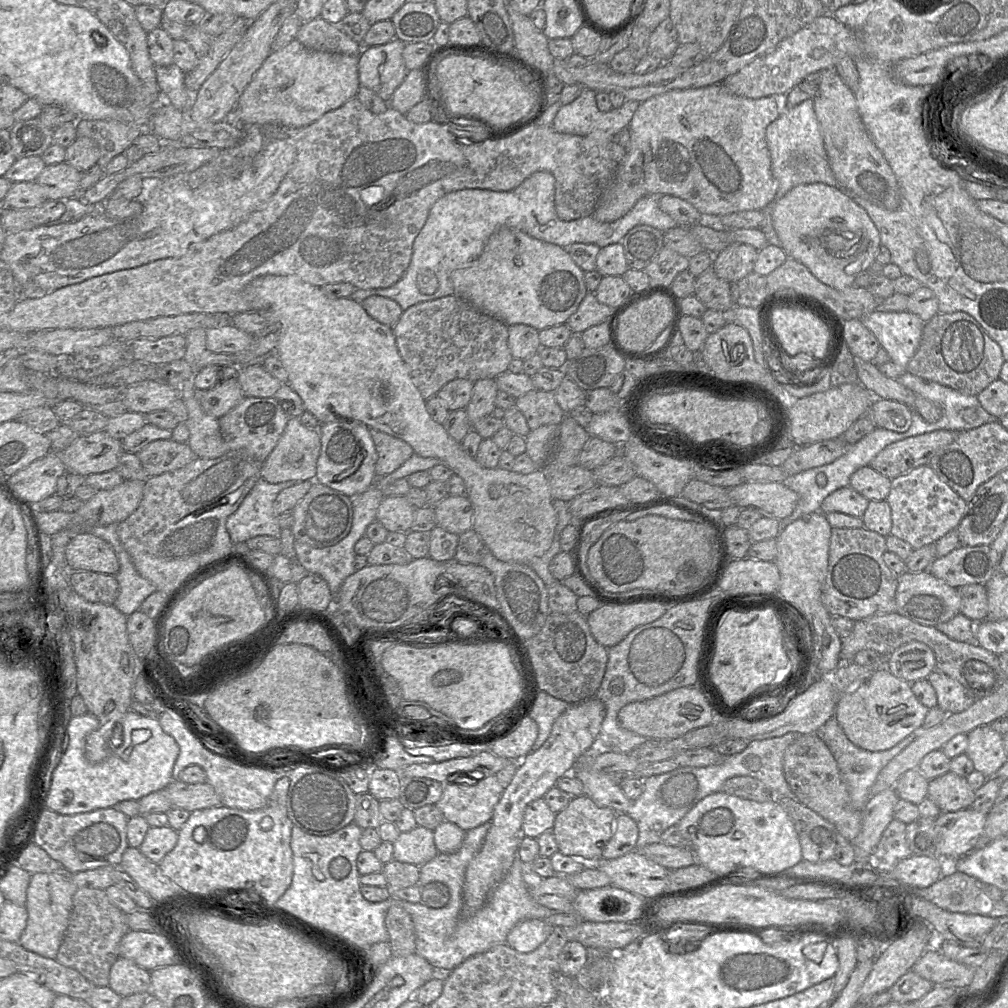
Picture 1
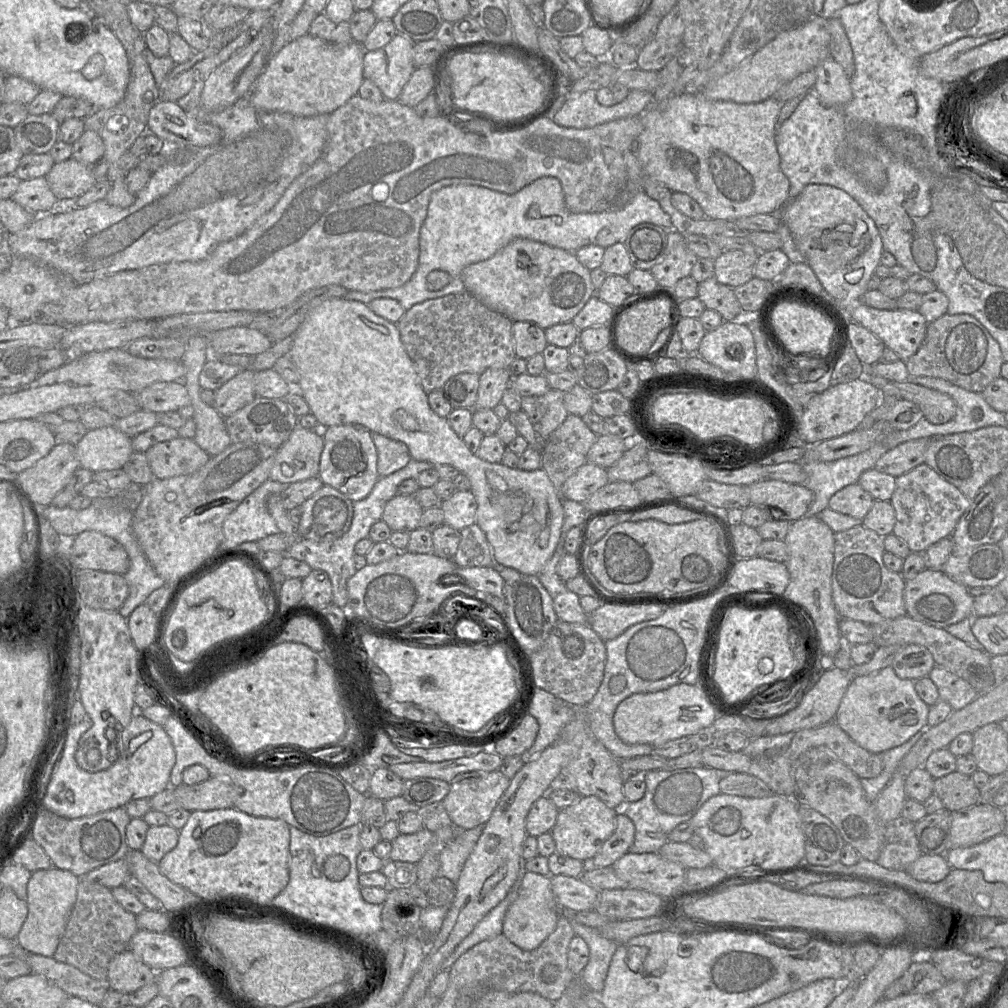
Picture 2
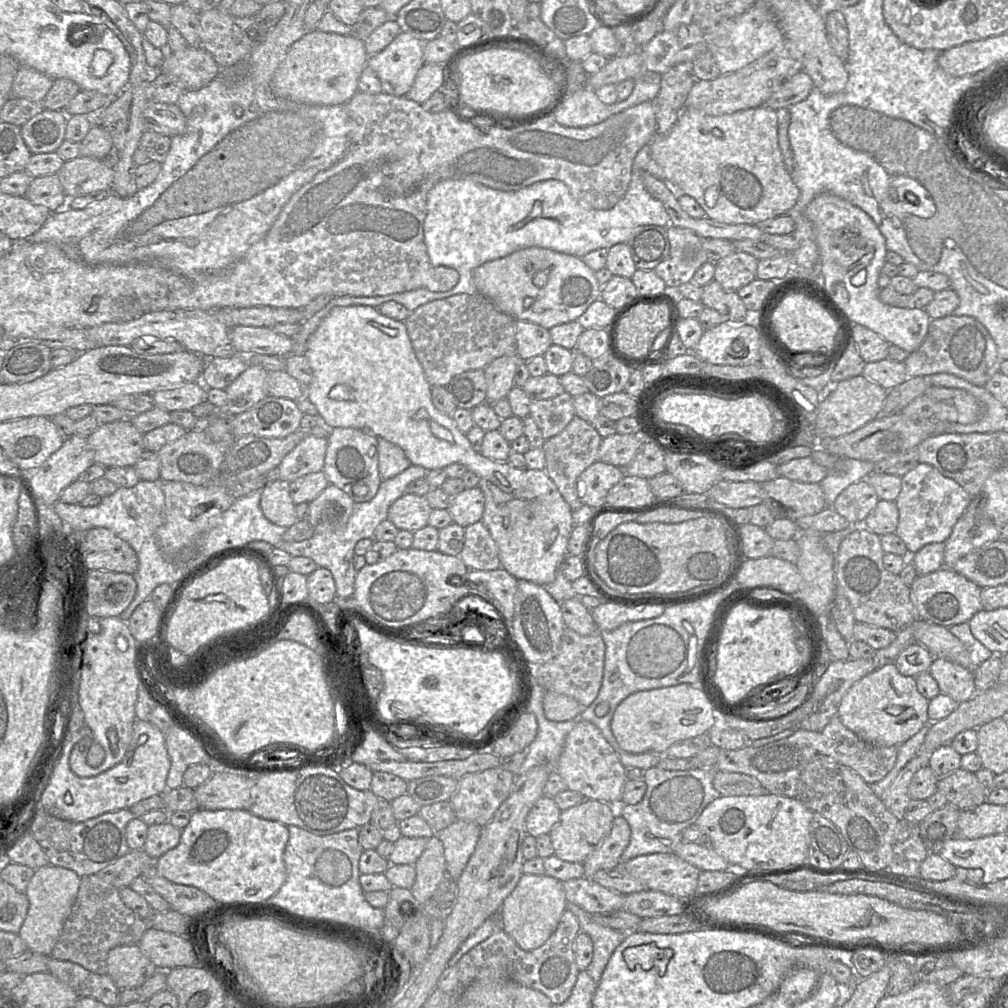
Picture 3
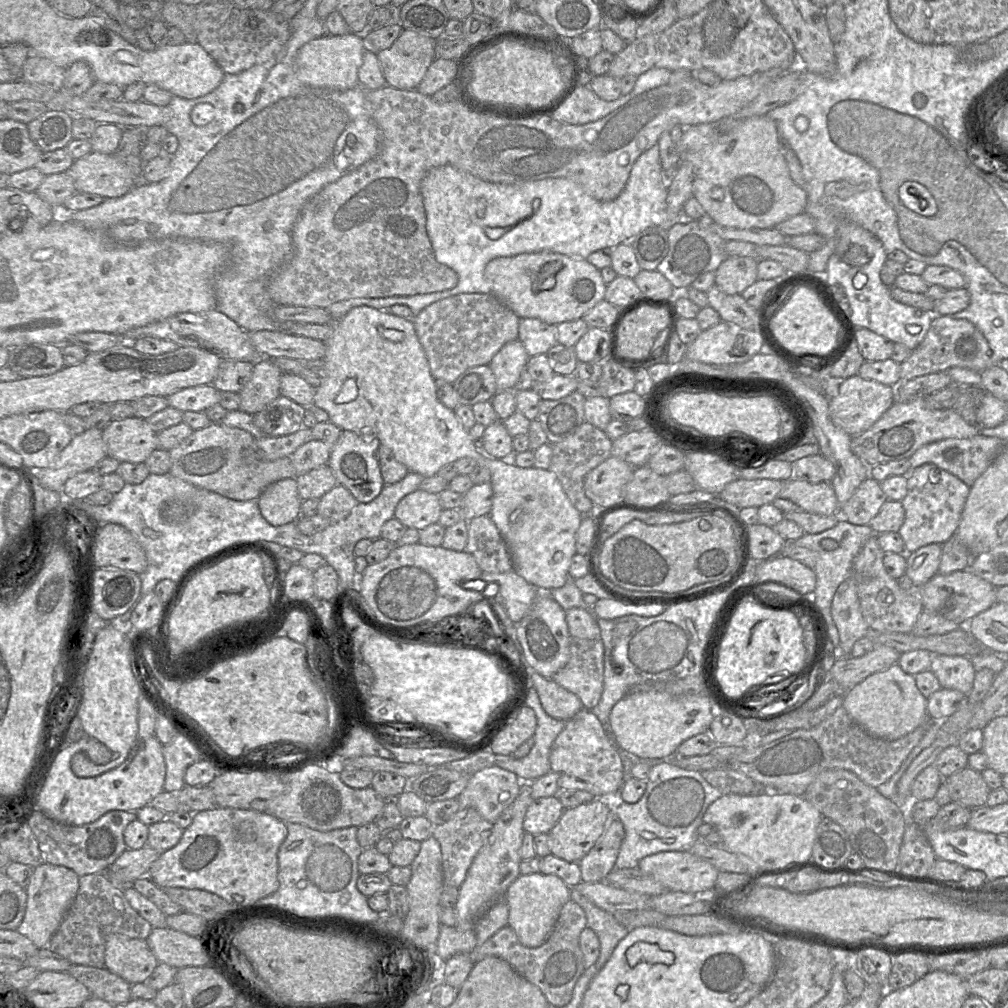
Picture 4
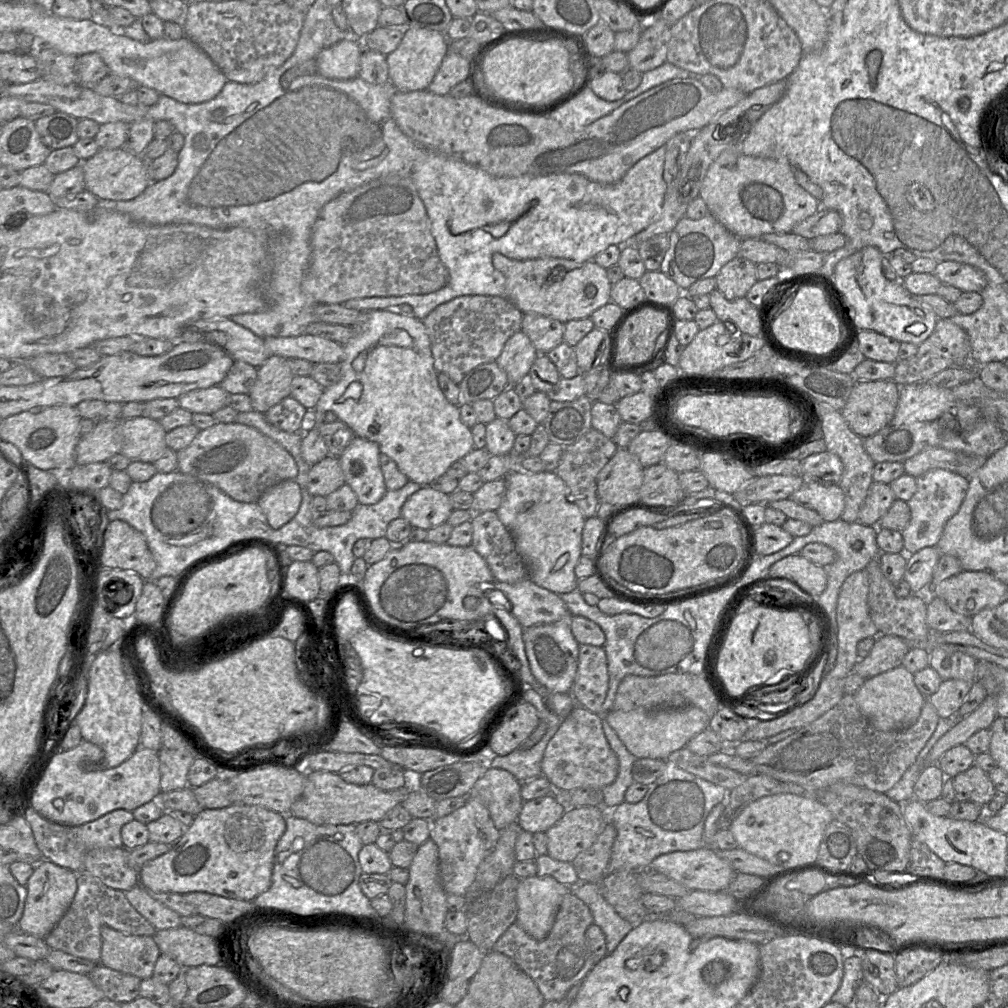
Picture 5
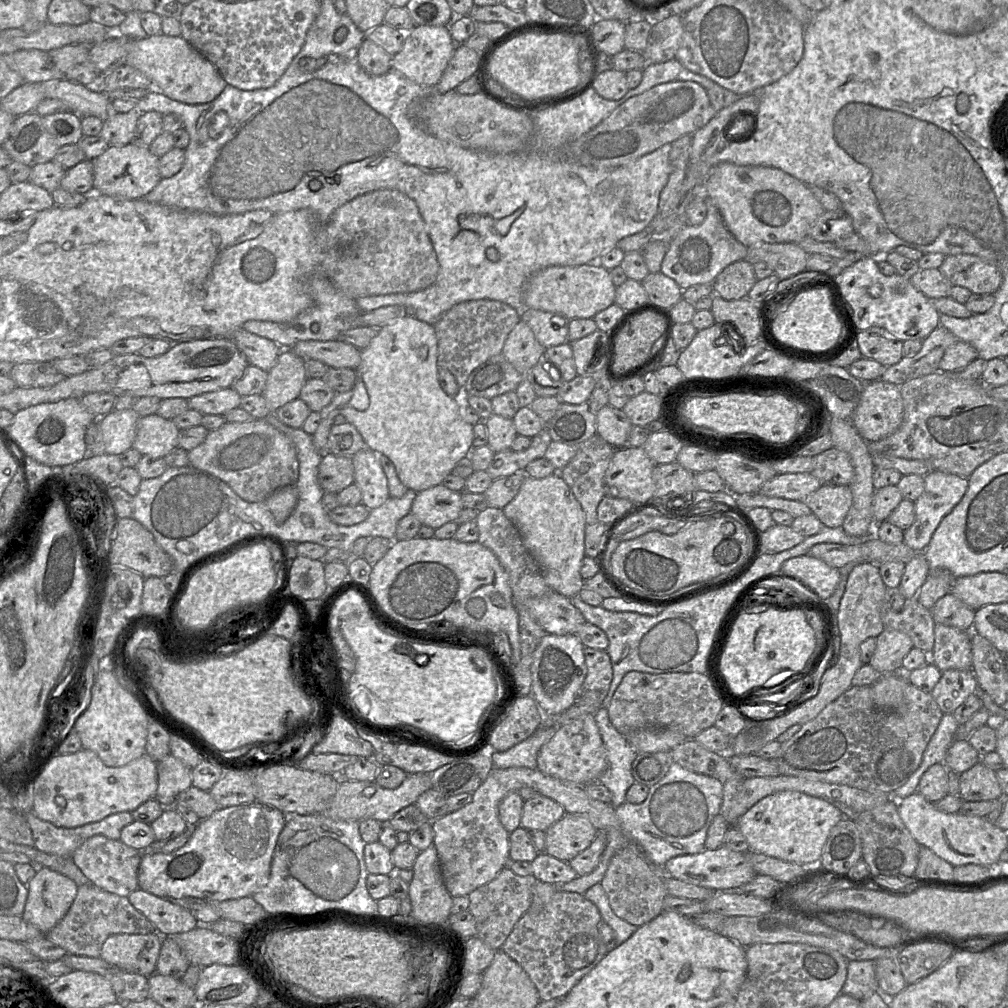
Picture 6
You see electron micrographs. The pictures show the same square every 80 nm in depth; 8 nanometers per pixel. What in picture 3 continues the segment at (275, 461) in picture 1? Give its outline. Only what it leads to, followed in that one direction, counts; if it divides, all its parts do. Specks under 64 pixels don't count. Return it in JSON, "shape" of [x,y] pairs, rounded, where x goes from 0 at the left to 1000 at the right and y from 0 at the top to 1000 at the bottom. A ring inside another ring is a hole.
{"shape":[[[303,434],[275,463],[275,475],[290,478],[302,471],[320,467],[325,438],[321,434]]]}

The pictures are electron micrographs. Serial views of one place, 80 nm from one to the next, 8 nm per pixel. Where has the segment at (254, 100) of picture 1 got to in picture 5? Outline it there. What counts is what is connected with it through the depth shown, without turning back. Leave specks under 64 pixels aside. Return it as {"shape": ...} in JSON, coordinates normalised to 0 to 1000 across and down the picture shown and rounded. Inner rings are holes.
{"shape":[[[342,39],[316,52],[314,72],[326,78],[348,78],[355,75],[361,50],[359,39]]]}

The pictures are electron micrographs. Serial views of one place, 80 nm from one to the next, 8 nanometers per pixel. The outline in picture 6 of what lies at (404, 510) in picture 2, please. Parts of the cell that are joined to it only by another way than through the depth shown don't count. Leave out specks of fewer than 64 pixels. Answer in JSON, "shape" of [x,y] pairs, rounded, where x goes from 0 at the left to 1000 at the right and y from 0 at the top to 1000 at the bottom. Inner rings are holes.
{"shape":[[[436,480],[415,488],[407,509],[419,521],[434,525],[441,519],[451,517],[459,504],[457,488]]]}

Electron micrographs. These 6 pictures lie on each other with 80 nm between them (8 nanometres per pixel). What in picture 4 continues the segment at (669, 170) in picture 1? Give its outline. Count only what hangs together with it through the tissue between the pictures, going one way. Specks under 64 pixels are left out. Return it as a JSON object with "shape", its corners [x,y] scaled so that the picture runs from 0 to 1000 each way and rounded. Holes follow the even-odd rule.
{"shape":[[[761,114],[736,120],[718,116],[711,121],[678,126],[674,152],[675,159],[683,159],[688,165],[688,195],[698,206],[702,218],[712,223],[731,227],[764,227],[799,208],[801,191],[785,177],[771,125]]]}

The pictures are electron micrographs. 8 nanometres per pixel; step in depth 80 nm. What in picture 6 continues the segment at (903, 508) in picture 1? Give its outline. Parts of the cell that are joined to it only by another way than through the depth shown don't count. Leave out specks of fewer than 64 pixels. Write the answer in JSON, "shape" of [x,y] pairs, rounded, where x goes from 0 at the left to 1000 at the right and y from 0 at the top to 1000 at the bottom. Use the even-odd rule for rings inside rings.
{"shape":[[[924,467],[917,472],[917,487],[907,497],[908,516],[904,523],[897,527],[896,538],[909,549],[916,548],[935,515],[955,494],[961,482],[960,474],[934,467]]]}

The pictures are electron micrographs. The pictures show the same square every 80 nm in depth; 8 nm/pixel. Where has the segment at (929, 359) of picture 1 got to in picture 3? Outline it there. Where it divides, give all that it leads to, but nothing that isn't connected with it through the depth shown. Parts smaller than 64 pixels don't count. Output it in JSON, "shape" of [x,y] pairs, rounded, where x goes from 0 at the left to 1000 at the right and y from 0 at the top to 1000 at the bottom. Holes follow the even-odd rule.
{"shape":[[[938,313],[924,316],[920,332],[912,345],[897,357],[900,375],[940,370],[968,383],[976,383],[992,368],[994,357],[979,326],[962,313]]]}

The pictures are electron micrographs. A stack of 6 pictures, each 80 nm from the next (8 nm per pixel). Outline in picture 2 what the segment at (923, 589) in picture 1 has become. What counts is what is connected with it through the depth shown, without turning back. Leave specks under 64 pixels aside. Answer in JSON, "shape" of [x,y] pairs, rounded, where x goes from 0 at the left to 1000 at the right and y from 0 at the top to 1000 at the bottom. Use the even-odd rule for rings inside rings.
{"shape":[[[920,563],[899,575],[896,591],[900,611],[930,623],[938,623],[964,611],[965,595],[961,583],[943,574],[934,564]]]}

